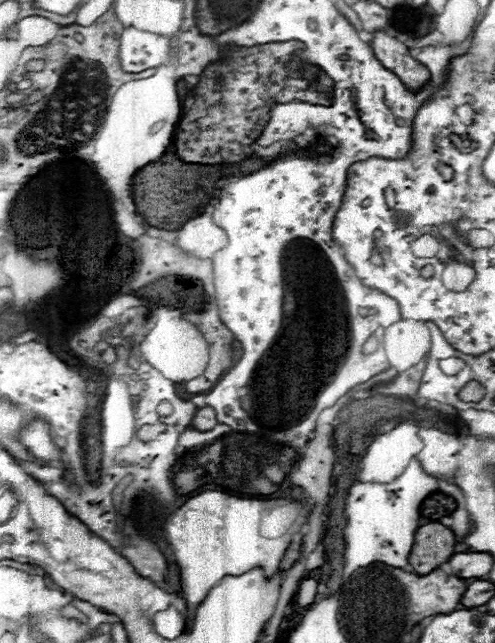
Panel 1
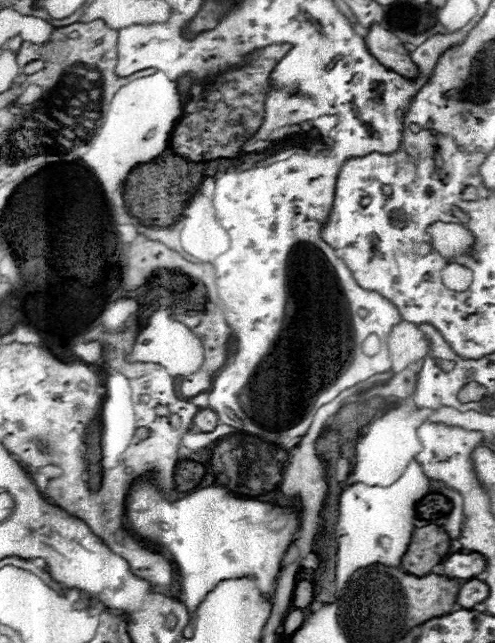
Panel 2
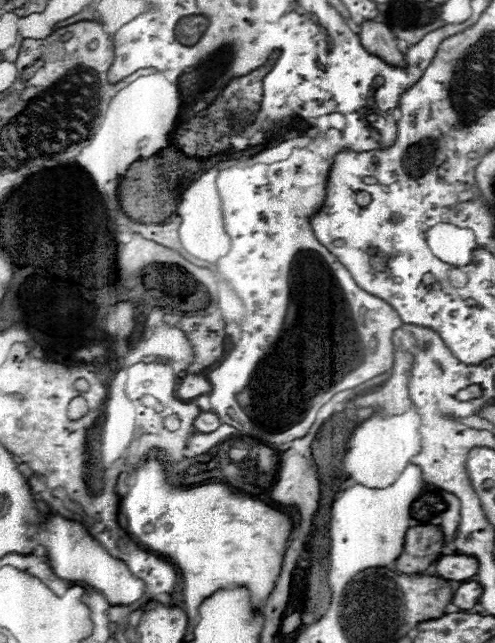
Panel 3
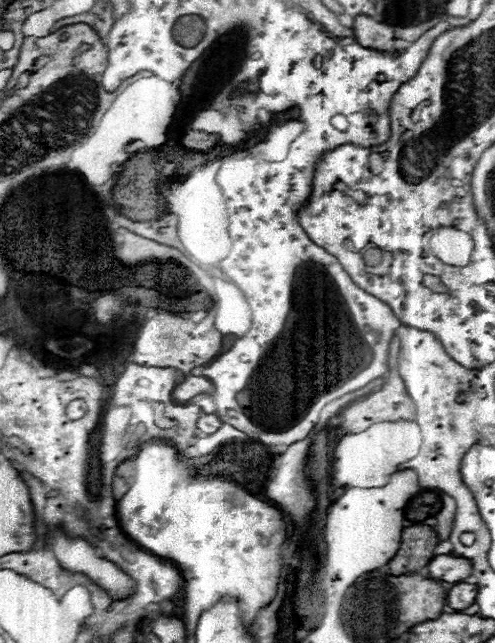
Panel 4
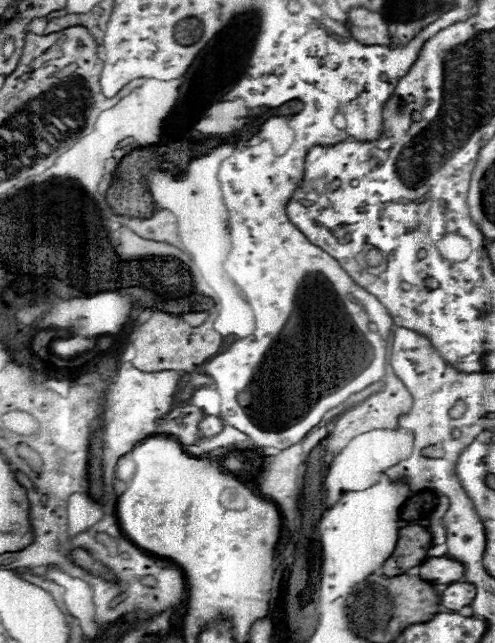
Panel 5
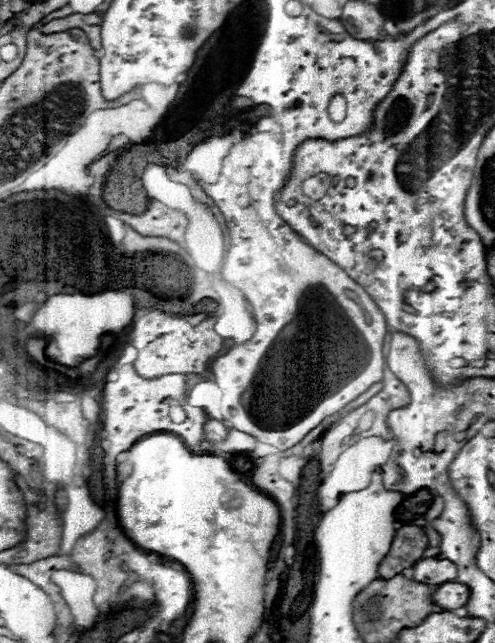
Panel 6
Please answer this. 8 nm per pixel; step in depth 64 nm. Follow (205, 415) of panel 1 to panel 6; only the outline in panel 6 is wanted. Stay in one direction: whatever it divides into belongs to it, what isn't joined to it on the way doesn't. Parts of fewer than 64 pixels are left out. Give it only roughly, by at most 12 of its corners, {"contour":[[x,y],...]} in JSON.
{"contour":[[218,420],[204,424],[208,442],[218,444],[228,436],[228,428]]}

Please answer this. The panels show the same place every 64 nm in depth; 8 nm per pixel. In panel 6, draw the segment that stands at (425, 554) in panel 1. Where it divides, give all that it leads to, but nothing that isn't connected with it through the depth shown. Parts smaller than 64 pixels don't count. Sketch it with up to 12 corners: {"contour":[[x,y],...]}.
{"contour":[[420,526],[396,530],[390,552],[378,566],[392,578],[414,566],[428,548]]}

